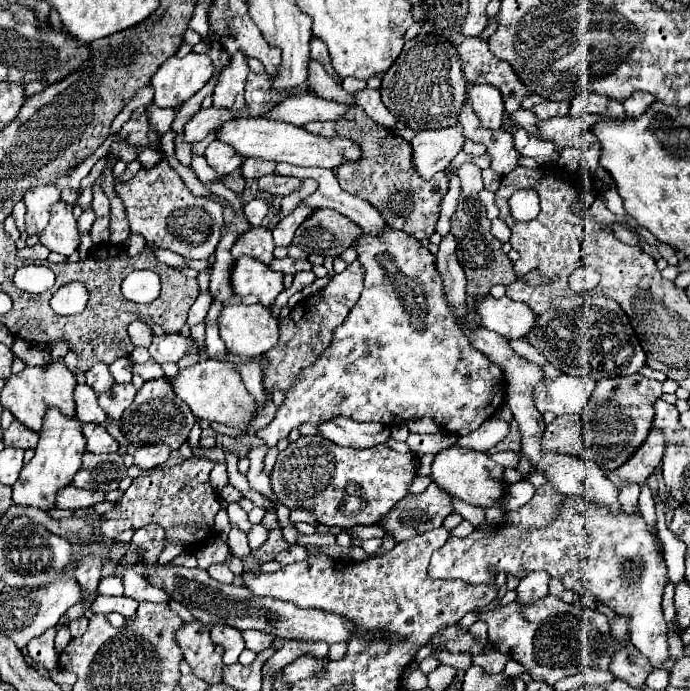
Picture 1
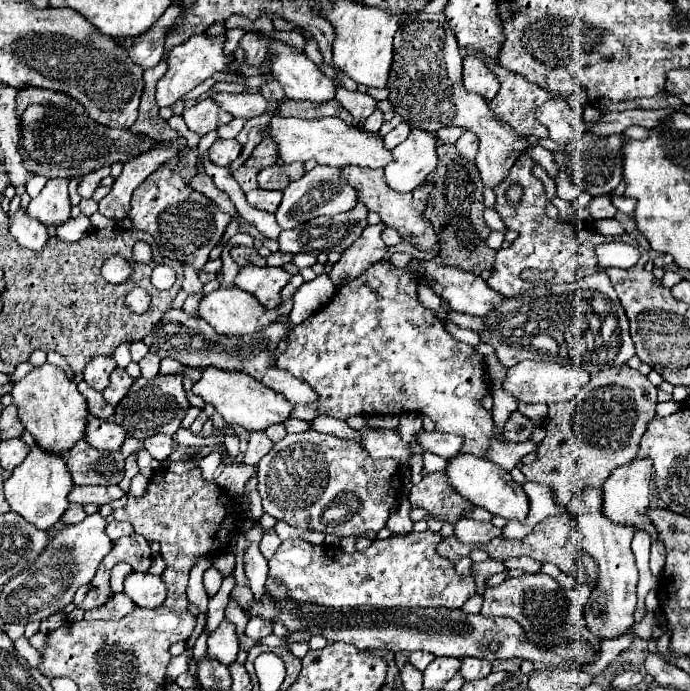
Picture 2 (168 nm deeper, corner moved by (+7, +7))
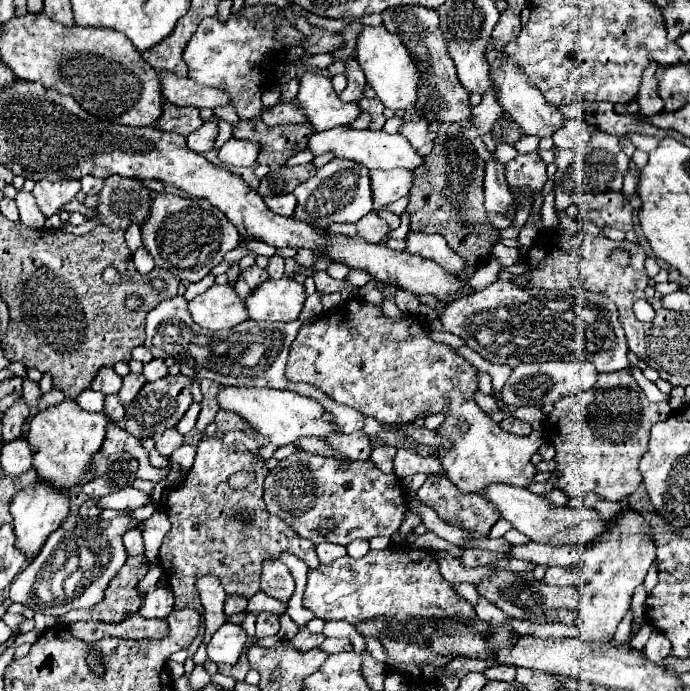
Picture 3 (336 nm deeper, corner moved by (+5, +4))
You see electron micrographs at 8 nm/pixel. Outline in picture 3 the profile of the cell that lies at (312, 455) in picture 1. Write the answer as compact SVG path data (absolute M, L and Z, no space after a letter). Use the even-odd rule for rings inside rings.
M300 450L290 458L280 460L278 468L270 470L264 482L264 502L272 516L278 516L286 524L290 524L302 538L308 538L314 544L330 542L340 546L348 546L356 538L370 540L374 536L392 536L394 532L398 532L408 512L406 492L402 492L402 484L394 474L380 472L370 460L334 460L306 450Z

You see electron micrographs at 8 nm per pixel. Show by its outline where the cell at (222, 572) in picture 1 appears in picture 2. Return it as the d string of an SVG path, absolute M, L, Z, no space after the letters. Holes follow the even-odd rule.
M210 567L206 573L204 573L204 587L206 587L206 593L208 595L216 595L218 589L222 585L222 575L216 567Z

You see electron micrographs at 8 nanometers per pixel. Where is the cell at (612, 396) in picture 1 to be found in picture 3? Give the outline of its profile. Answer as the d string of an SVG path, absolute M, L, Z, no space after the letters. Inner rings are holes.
M628 370L598 374L598 380L590 390L584 390L576 396L558 400L554 404L554 410L548 414L546 426L544 426L546 438L556 448L554 460L558 462L556 472L560 476L558 484L556 484L558 490L562 490L566 494L566 498L574 498L574 496L580 496L580 494L592 490L612 502L620 502L620 500L628 498L630 494L634 494L642 482L638 464L640 464L644 452L648 452L650 428L656 422L666 420L670 414L672 414L672 408L668 406L668 402L666 400L658 402L658 404L650 402Z

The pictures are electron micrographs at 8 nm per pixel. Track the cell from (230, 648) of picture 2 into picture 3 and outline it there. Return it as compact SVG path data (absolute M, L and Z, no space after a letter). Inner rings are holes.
M222 624L220 630L214 632L212 640L208 642L208 660L214 664L230 664L234 666L244 650L248 636L238 624Z

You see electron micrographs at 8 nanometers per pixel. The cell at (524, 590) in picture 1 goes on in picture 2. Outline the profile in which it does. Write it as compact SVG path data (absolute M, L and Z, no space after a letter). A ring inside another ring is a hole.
M518 557L518 559L510 559L510 569L522 569L526 573L540 573L542 565L530 557Z

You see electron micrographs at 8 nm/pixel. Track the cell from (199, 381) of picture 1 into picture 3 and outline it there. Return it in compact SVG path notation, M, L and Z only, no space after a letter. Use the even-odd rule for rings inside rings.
M222 388L218 396L220 408L230 410L246 418L260 436L268 438L276 446L288 446L298 442L304 436L314 436L326 440L330 434L338 434L332 416L324 410L324 406L308 396L300 396L288 390L274 390L274 388Z

